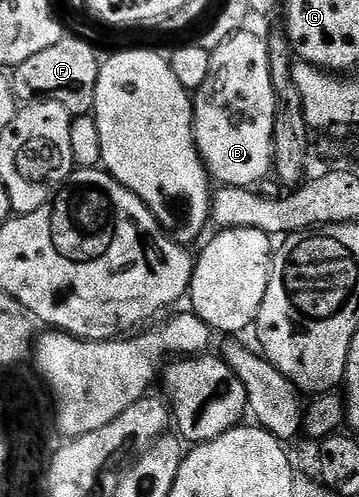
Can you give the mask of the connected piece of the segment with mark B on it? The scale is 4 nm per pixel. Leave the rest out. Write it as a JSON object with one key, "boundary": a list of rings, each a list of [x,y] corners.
{"boundary":[[[250,30],[236,32],[227,42],[210,51],[211,70],[193,96],[193,137],[210,177],[220,185],[254,187],[273,170],[276,94],[271,80],[266,41]]]}

